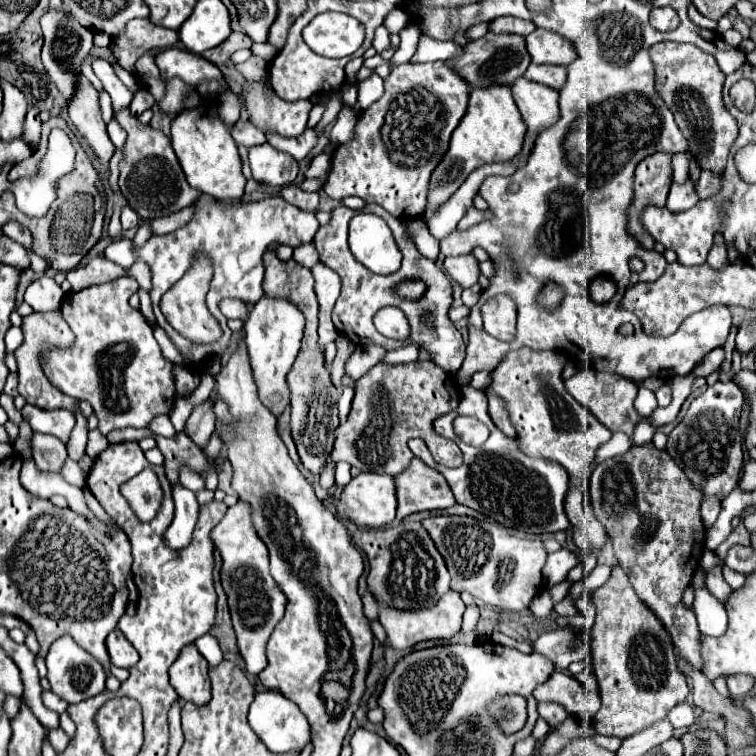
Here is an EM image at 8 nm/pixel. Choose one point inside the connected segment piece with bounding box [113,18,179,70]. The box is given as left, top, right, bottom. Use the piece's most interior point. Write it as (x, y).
(140, 35)

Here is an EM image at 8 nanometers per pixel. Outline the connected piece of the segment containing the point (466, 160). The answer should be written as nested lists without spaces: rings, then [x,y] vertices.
[[[491,86],[491,88],[473,88],[469,98],[469,108],[465,118],[459,122],[457,130],[453,132],[449,150],[445,158],[439,162],[435,172],[431,174],[429,186],[429,202],[423,212],[423,220],[435,212],[437,206],[449,200],[449,196],[465,182],[465,178],[479,166],[489,162],[507,162],[521,152],[523,136],[525,136],[525,122],[517,104],[513,102],[513,94],[509,86]]]

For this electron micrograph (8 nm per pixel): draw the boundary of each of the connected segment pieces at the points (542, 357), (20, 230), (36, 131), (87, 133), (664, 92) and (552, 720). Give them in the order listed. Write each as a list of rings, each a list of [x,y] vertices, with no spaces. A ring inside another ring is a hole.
[[[521,348],[503,358],[493,370],[493,382],[489,390],[507,402],[509,418],[517,430],[519,446],[525,454],[559,462],[575,482],[583,482],[589,476],[595,460],[595,452],[587,446],[587,428],[595,418],[585,406],[581,406],[567,390],[561,378],[565,368],[565,356],[559,352],[535,352]]]
[[[9,222],[9,224],[3,228],[3,232],[7,232],[9,238],[13,238],[15,242],[19,242],[19,244],[25,246],[27,250],[31,250],[31,234],[29,234],[29,230],[23,228],[21,224],[17,224],[17,222]]]
[[[31,108],[31,110],[27,112],[27,118],[25,118],[25,124],[23,124],[21,140],[23,140],[23,142],[39,142],[39,136],[41,136],[39,110],[37,110],[37,108]]]
[[[81,76],[77,82],[77,94],[69,102],[69,118],[73,128],[79,132],[83,142],[97,156],[101,166],[107,168],[115,152],[115,146],[107,136],[97,94],[99,92],[91,86],[91,82],[85,76]]]
[[[681,42],[653,44],[649,54],[657,72],[657,90],[665,98],[671,112],[675,114],[677,126],[687,136],[689,152],[697,158],[703,170],[723,172],[727,166],[729,148],[733,146],[739,130],[737,120],[725,110],[723,104],[725,74],[717,66],[715,58],[701,52],[693,44]],[[691,60],[695,60],[695,70],[691,70]]]
[[[541,702],[541,704],[539,704],[539,716],[545,718],[551,728],[557,728],[569,714],[565,712],[565,708],[563,708],[561,704],[555,704],[555,702]]]

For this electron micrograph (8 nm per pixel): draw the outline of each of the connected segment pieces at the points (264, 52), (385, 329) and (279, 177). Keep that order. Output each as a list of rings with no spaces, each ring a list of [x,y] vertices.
[[[253,43],[251,47],[251,51],[253,54],[257,56],[261,56],[263,60],[267,60],[267,62],[271,62],[275,56],[275,48],[271,46],[269,43]]]
[[[385,306],[375,314],[375,328],[387,338],[405,340],[409,336],[409,322],[395,306]]]
[[[267,142],[249,148],[249,166],[257,182],[279,188],[293,184],[299,172],[299,164],[293,156],[269,146]]]

